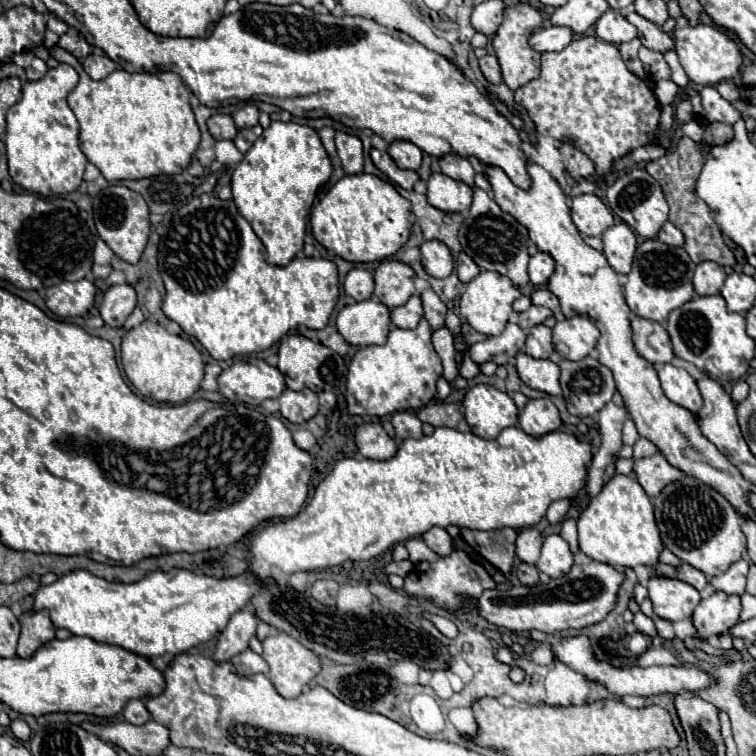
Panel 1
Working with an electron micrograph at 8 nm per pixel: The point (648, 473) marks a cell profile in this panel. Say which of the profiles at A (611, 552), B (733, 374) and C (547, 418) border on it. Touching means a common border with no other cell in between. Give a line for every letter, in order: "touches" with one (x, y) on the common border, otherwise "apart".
A: touches (642, 488)
B: apart
C: apart

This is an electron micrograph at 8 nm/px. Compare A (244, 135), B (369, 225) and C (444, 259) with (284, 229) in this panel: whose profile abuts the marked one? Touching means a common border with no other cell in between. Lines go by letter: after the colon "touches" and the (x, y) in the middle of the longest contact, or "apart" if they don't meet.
A: touches (254, 142)
B: touches (311, 209)
C: apart

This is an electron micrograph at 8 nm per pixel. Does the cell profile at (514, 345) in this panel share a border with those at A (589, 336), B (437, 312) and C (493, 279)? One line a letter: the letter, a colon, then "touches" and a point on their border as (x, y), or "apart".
A: apart
B: apart
C: touches (500, 333)

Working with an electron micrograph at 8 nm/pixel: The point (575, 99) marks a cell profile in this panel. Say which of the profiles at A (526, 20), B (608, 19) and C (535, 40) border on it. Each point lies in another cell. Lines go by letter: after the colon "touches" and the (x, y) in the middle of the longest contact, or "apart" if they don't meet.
A: touches (534, 79)
B: touches (603, 40)
C: touches (558, 50)

